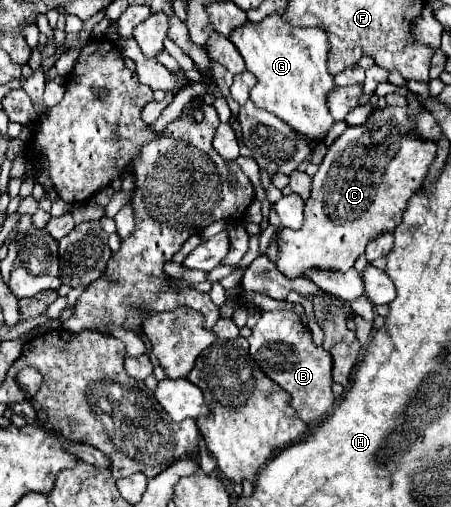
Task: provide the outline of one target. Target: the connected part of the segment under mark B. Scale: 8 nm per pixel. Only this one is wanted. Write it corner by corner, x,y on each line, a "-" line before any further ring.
264,311
258,323
252,327
248,343
250,357
266,373
266,377
270,377
276,385
290,393
290,407
294,409
298,419
314,427
314,423
322,421
330,413
330,409
334,407
330,355
322,347
314,347
310,331
302,327
296,313

